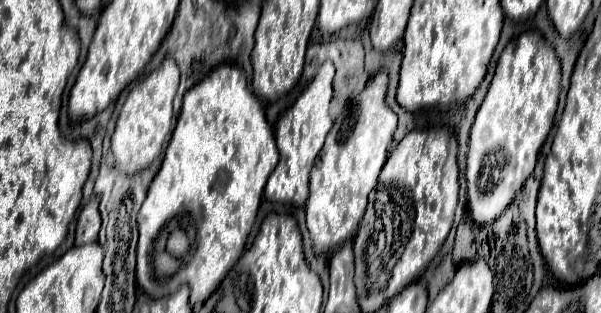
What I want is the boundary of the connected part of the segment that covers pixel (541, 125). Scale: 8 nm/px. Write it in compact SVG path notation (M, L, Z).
M540 31L514 37L502 51L490 89L476 113L468 145L468 207L478 225L492 223L522 189L554 123L560 97L560 61Z

